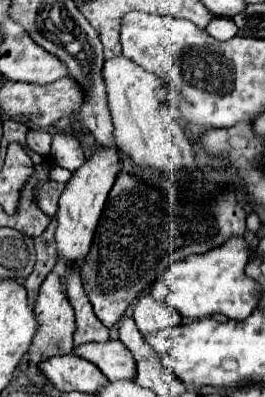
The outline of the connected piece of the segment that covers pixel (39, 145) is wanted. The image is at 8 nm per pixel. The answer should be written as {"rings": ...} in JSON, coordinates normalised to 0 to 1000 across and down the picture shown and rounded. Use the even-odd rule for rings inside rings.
{"rings":[[[109,327],[102,332],[102,363],[117,368],[117,378],[147,383],[155,393],[185,393],[185,383],[192,383],[192,332]]]}

